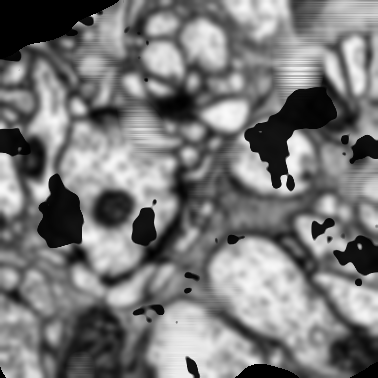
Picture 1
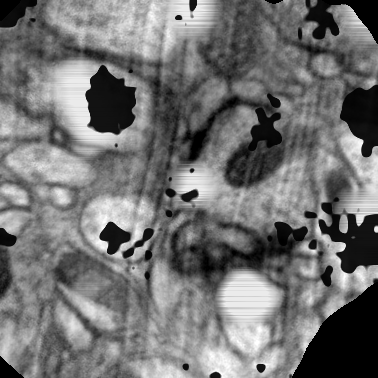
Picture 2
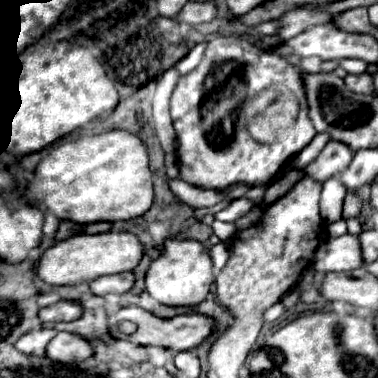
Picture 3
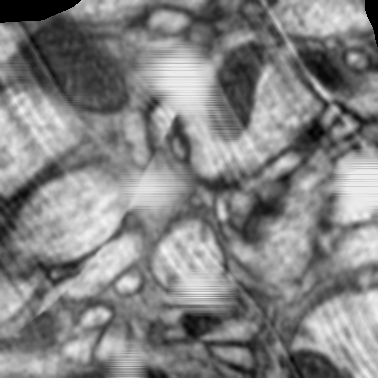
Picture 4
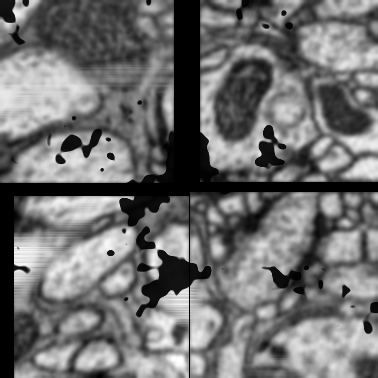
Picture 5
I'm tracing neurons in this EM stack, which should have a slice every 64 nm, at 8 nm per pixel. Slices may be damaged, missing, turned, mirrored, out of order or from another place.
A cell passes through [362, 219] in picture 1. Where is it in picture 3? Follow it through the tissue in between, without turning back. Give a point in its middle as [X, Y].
[65, 312]

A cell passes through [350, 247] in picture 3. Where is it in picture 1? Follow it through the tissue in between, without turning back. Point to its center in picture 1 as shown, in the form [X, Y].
[163, 58]

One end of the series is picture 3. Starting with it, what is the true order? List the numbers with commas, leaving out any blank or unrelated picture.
3, 5, 4, 2, 1

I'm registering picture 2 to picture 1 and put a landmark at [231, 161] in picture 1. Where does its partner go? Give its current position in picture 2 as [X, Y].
[159, 207]

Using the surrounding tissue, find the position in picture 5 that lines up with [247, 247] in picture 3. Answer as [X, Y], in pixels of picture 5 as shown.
[243, 238]

